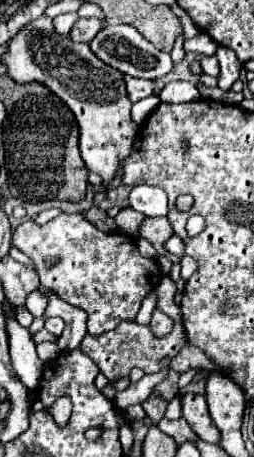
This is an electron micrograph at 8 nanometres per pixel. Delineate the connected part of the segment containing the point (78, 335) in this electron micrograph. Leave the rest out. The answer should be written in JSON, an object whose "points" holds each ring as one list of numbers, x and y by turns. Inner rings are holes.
{"points":[[39,285,39,291,45,293,49,297,49,307,45,311,47,317,51,315,59,315,65,321,65,329,57,341,61,351,73,351,79,347,79,343,83,341,83,337,87,335,87,313,61,301,57,295,53,295,49,289]]}

